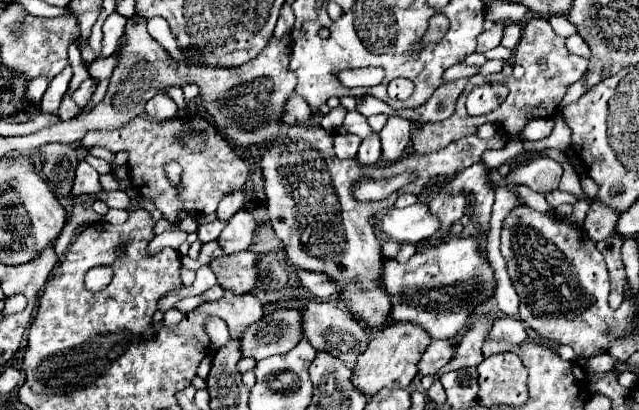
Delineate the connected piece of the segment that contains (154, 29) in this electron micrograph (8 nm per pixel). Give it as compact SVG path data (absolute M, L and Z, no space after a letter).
M151 17L151 19L147 19L147 31L149 31L149 35L151 35L175 61L187 61L185 55L181 53L181 49L177 49L177 43L175 43L175 39L173 39L173 35L171 35L169 25L167 25L165 19L161 19L161 17Z

